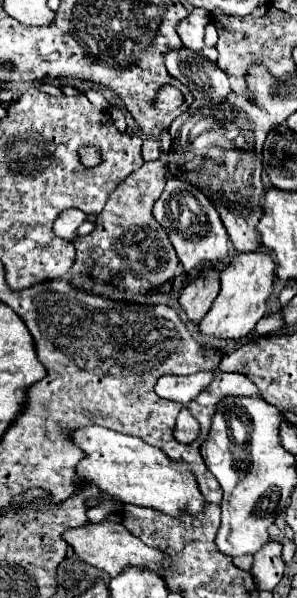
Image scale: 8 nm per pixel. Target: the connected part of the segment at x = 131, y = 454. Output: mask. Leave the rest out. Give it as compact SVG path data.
M102 426L70 430L68 440L84 452L84 458L76 464L76 476L86 484L98 486L104 494L124 504L150 506L170 516L180 516L184 510L192 514L202 510L204 498L196 486L190 468L182 464L172 464L168 456L156 446L150 446L140 438L112 432Z

